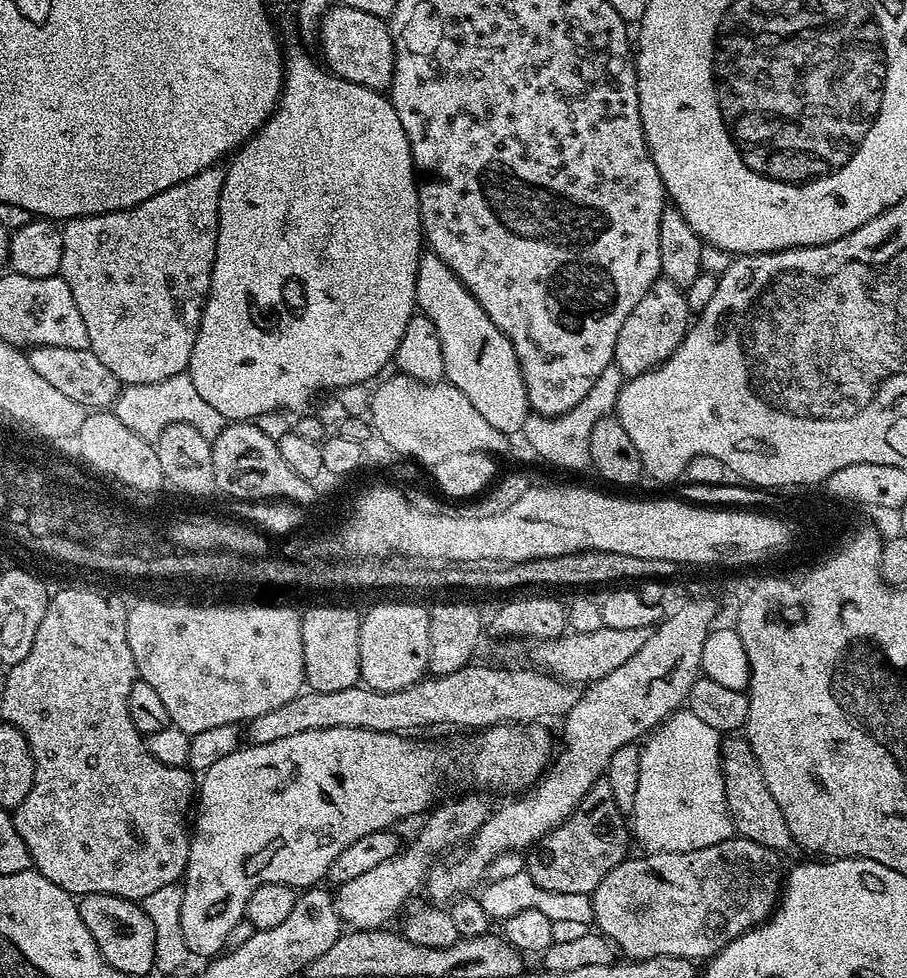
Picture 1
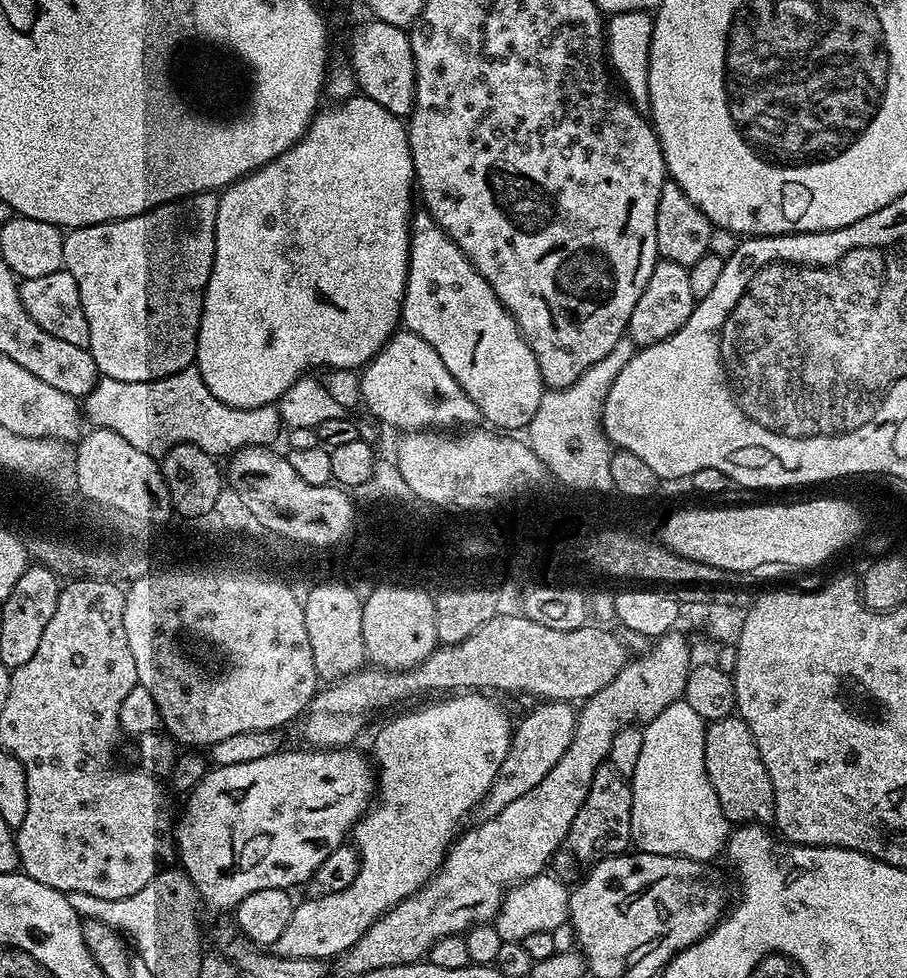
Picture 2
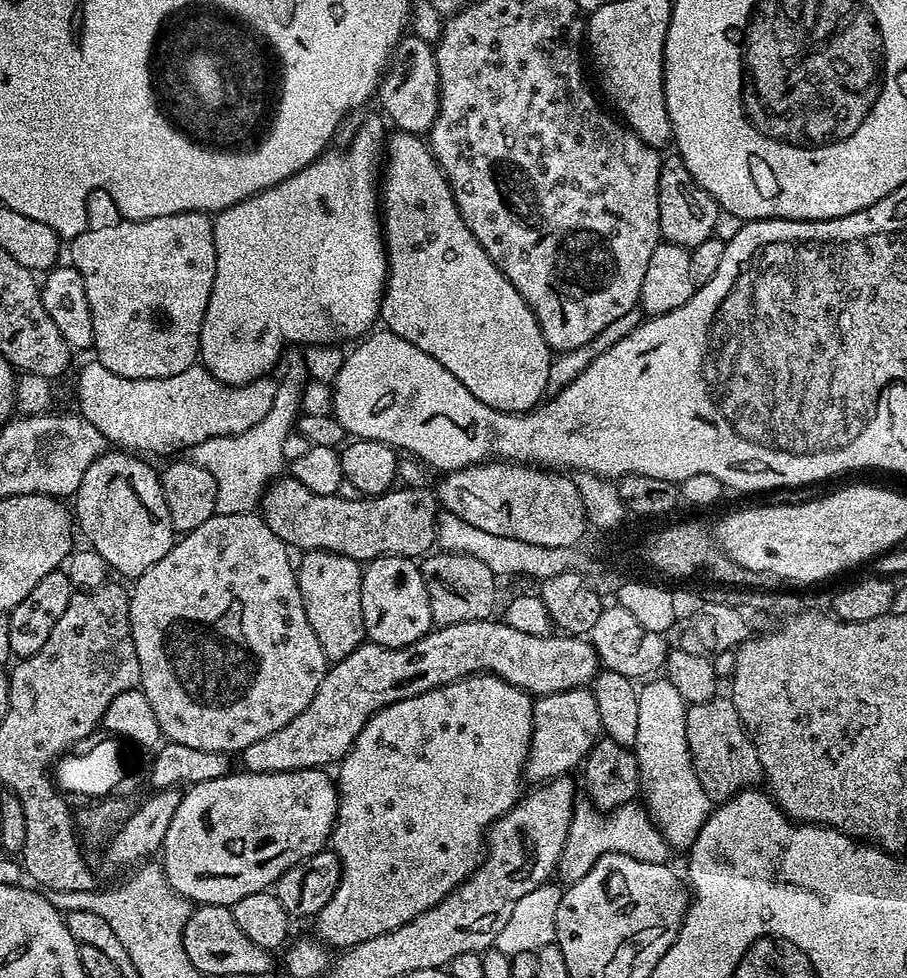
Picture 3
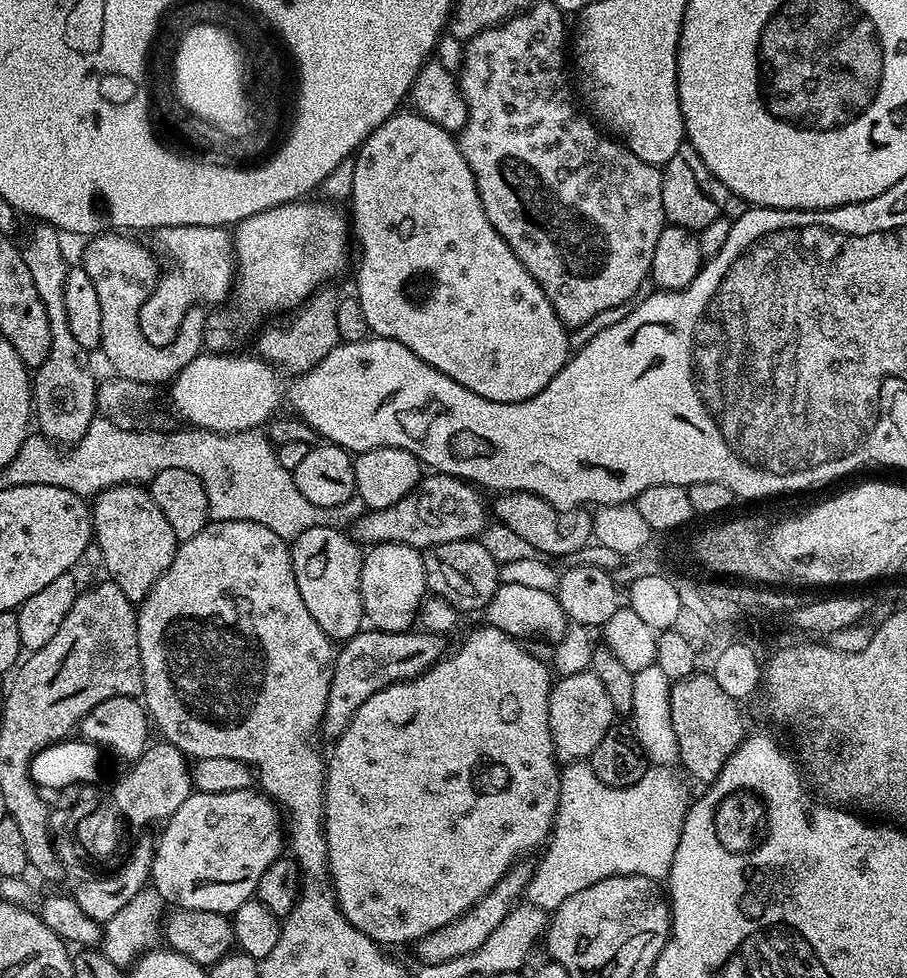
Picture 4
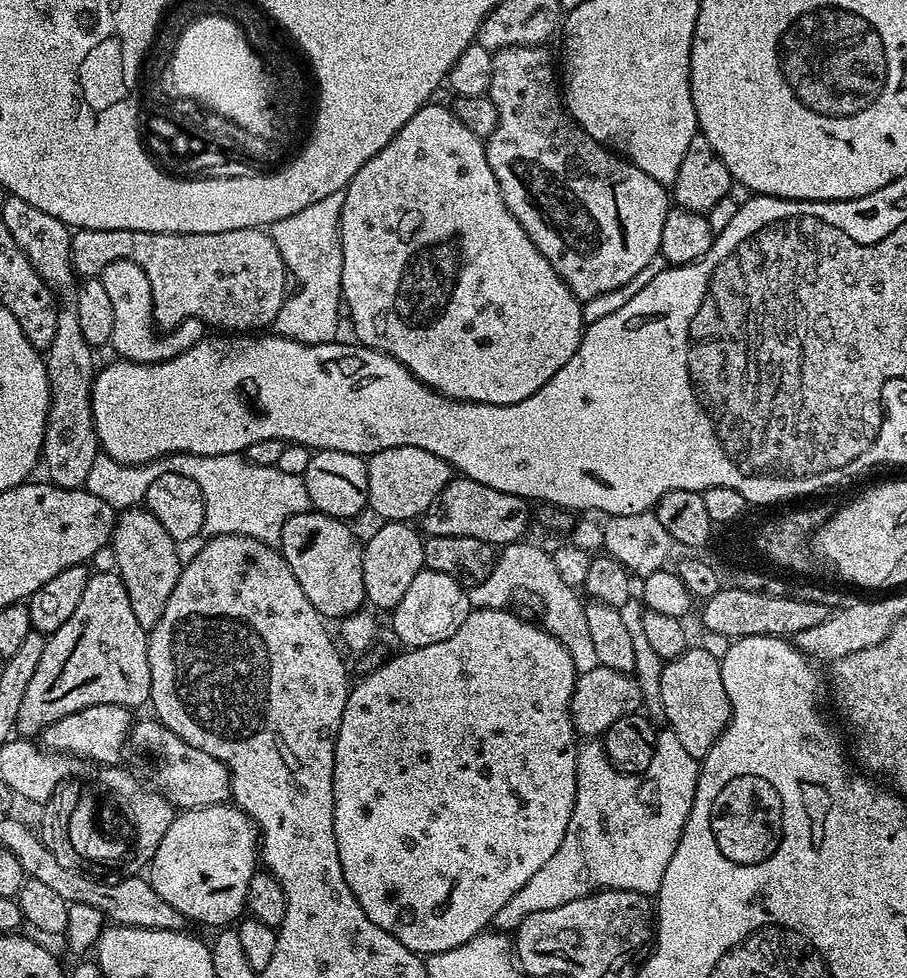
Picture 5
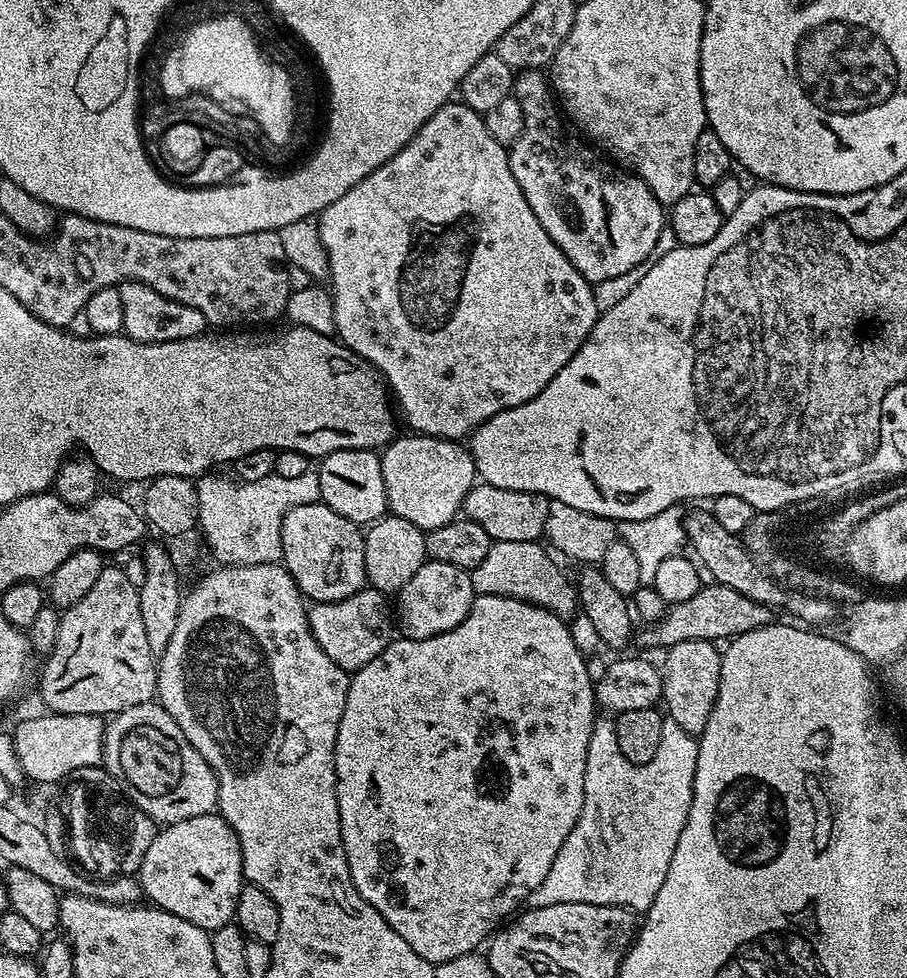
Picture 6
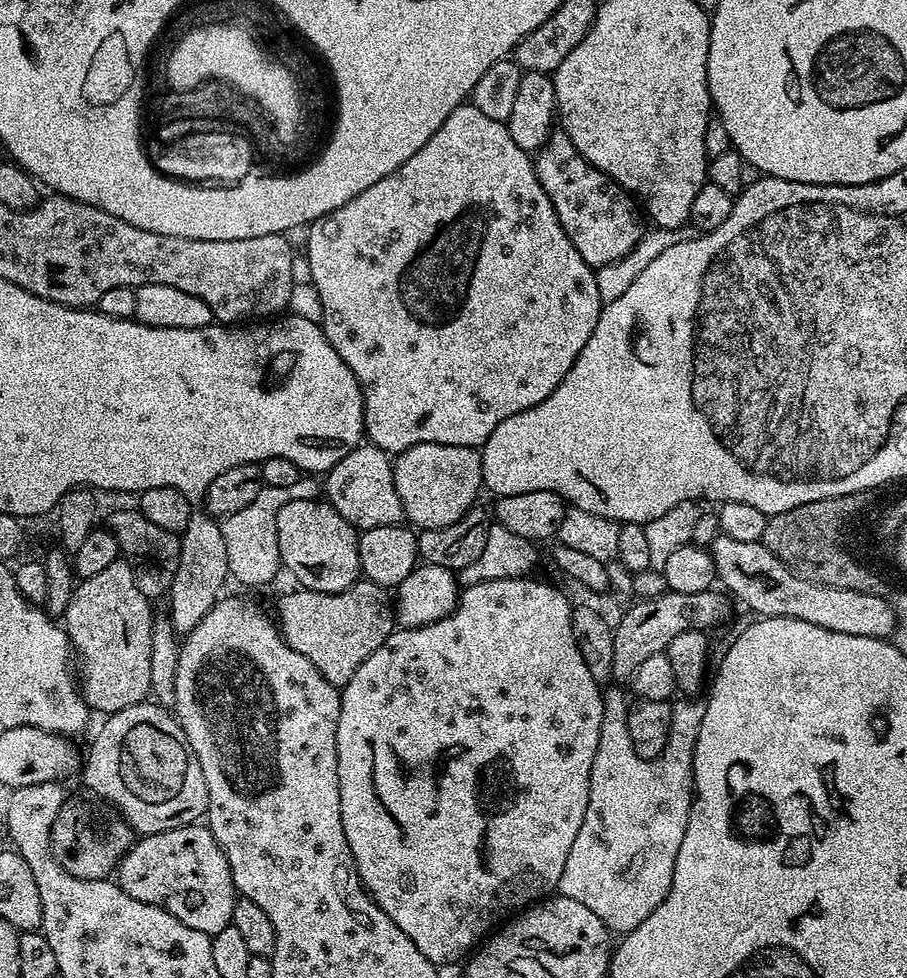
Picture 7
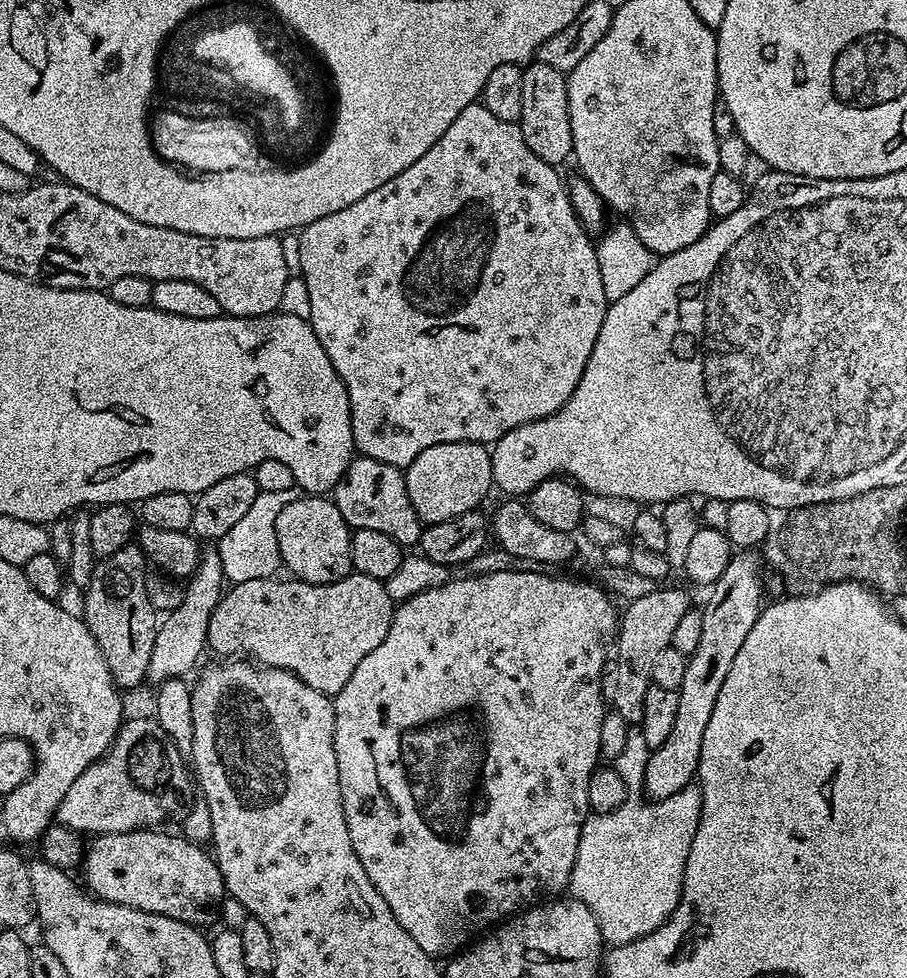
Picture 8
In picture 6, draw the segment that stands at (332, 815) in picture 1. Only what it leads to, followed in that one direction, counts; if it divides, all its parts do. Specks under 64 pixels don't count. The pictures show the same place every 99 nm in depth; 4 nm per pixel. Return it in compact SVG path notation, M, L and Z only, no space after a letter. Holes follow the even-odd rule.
M211 812L163 825L141 860L138 879L141 893L155 907L205 930L221 928L233 923L238 894L246 882L240 843L232 827Z

